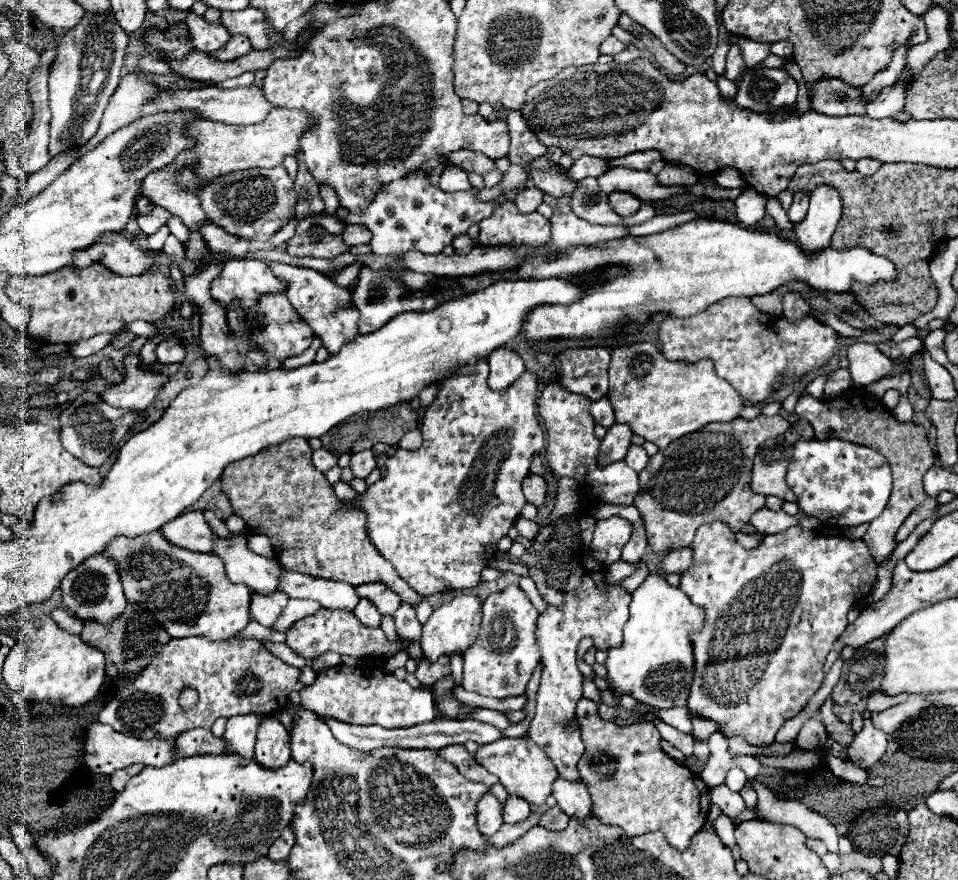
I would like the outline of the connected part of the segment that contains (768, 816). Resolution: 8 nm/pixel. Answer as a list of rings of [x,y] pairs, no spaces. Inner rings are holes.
[[[749,778],[747,784],[751,784],[759,796],[757,806],[746,809],[739,822],[749,818],[759,820],[771,820],[781,824],[793,824],[803,830],[805,836],[823,840],[831,852],[839,852],[837,848],[837,832],[835,826],[825,818],[815,814],[811,808],[807,808],[803,802],[787,796],[775,796],[773,790],[769,790],[765,784],[761,784],[757,778]]]

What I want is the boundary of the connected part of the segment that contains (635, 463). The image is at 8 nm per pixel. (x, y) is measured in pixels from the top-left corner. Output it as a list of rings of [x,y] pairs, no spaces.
[[[633,444],[633,446],[629,448],[627,456],[625,456],[625,462],[627,462],[627,466],[631,466],[635,472],[641,472],[641,470],[647,466],[649,456],[647,456],[647,452],[645,452],[643,446],[635,446],[635,444]]]

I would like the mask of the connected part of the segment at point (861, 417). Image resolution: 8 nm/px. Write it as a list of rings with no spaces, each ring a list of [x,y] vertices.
[[[855,388],[843,392],[841,396],[819,398],[819,400],[805,394],[797,402],[797,416],[807,420],[813,426],[815,440],[827,440],[827,438],[849,440],[855,444],[871,446],[873,450],[877,450],[879,454],[883,454],[887,458],[887,462],[891,466],[891,474],[893,474],[893,490],[891,490],[887,508],[869,524],[869,528],[863,536],[863,542],[867,544],[875,562],[879,564],[885,558],[889,558],[889,554],[897,546],[895,544],[897,528],[913,512],[913,508],[917,508],[927,498],[927,494],[923,490],[923,474],[935,464],[935,452],[931,448],[931,442],[929,442],[923,426],[919,426],[915,422],[899,422],[893,414],[887,414],[889,410],[883,406],[883,402],[879,402],[867,394],[861,404],[863,408],[859,408],[859,402],[855,402],[855,400],[861,396],[863,394]]]

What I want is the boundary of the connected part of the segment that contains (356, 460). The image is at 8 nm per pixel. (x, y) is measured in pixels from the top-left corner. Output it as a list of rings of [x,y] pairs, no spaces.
[[[363,450],[363,452],[357,452],[351,456],[349,466],[351,466],[355,478],[367,478],[375,470],[377,460],[375,460],[375,454],[371,450]]]

